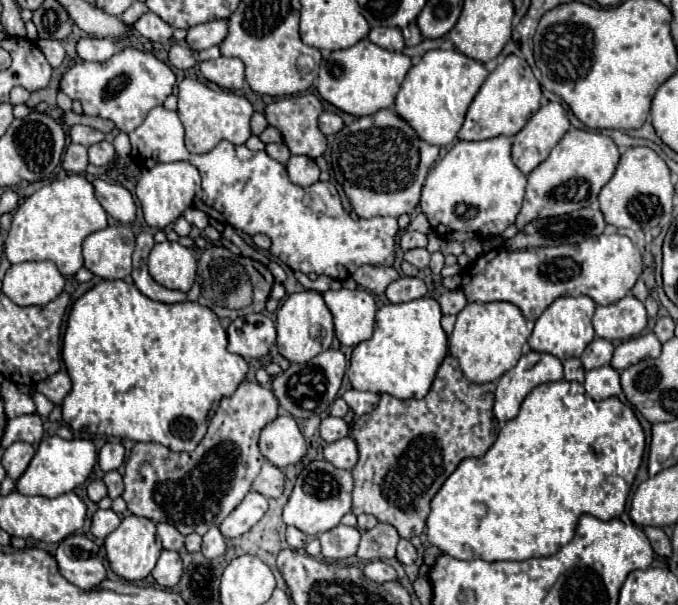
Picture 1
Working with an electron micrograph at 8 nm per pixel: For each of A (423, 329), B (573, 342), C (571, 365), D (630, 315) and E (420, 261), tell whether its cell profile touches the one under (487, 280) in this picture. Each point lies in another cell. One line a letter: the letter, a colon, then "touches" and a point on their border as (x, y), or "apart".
A: apart
B: touches (564, 296)
C: apart
D: touches (613, 302)
E: apart

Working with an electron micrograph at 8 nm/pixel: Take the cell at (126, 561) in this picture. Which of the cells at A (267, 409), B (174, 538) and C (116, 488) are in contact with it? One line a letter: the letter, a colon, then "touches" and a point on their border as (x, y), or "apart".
A: touches (143, 516)
B: touches (158, 536)
C: apart

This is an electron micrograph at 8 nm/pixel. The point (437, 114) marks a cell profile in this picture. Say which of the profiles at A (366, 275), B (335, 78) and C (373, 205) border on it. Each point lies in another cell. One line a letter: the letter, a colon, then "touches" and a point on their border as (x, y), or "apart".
A: apart
B: touches (401, 83)
C: touches (415, 130)

